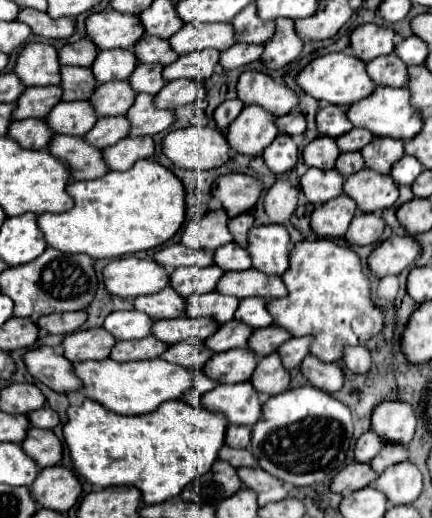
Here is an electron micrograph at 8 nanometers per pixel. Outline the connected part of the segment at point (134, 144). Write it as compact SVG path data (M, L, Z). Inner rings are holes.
M125 137L121 143L103 149L103 157L109 169L125 171L135 165L139 159L153 157L155 141L153 137Z

